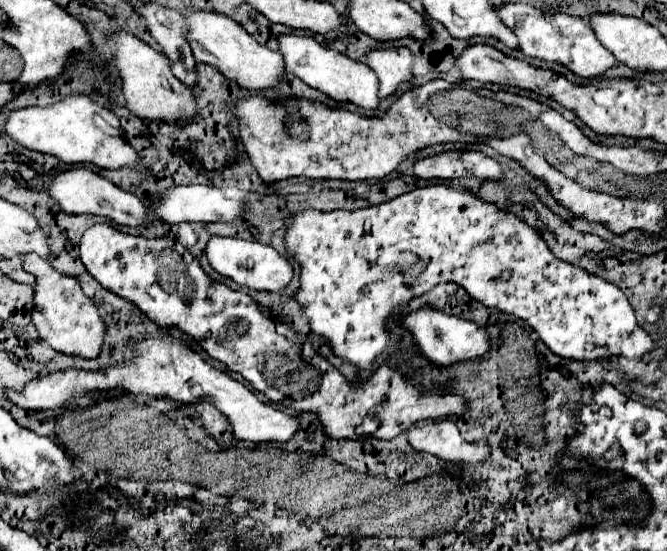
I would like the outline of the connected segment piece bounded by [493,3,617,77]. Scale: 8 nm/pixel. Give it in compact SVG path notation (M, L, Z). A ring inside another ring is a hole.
M523 3L493 5L493 11L519 39L519 51L529 57L559 61L579 77L595 77L617 63L617 59L605 47L601 47L601 43L597 43L593 29L585 25L583 19L567 13L541 13L539 9Z

